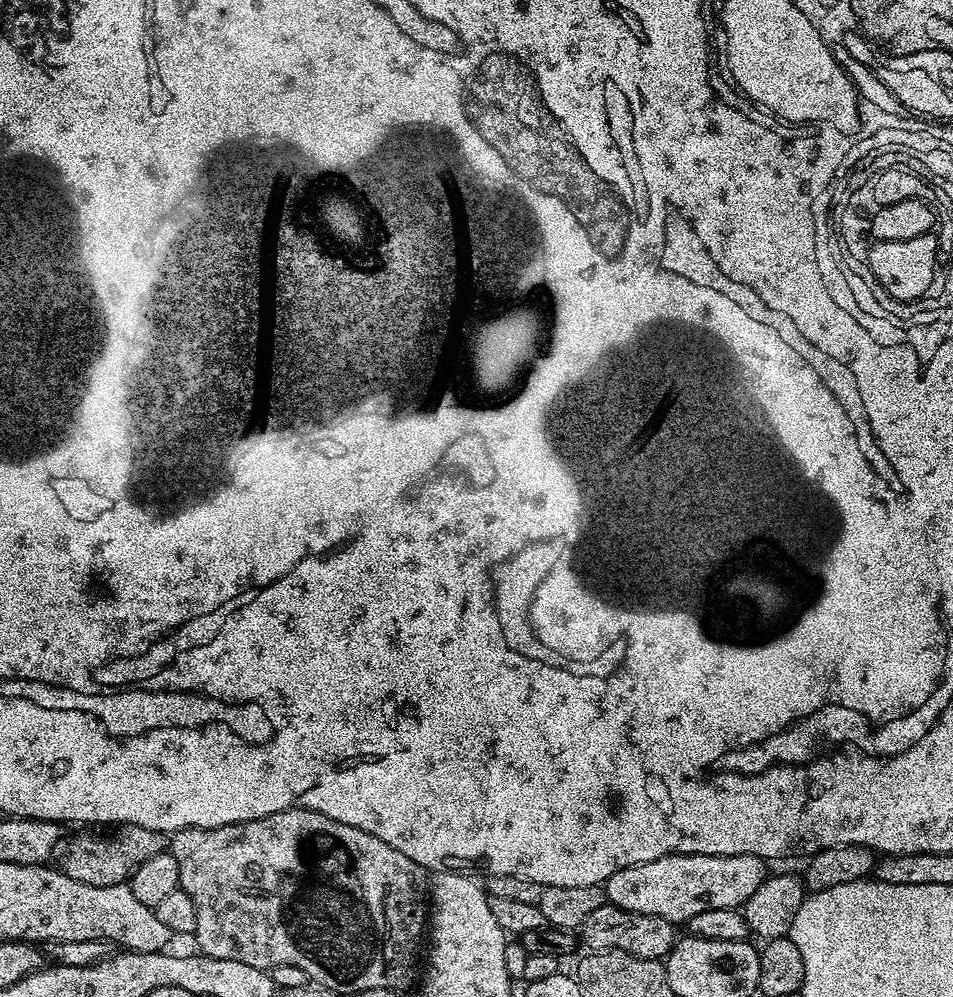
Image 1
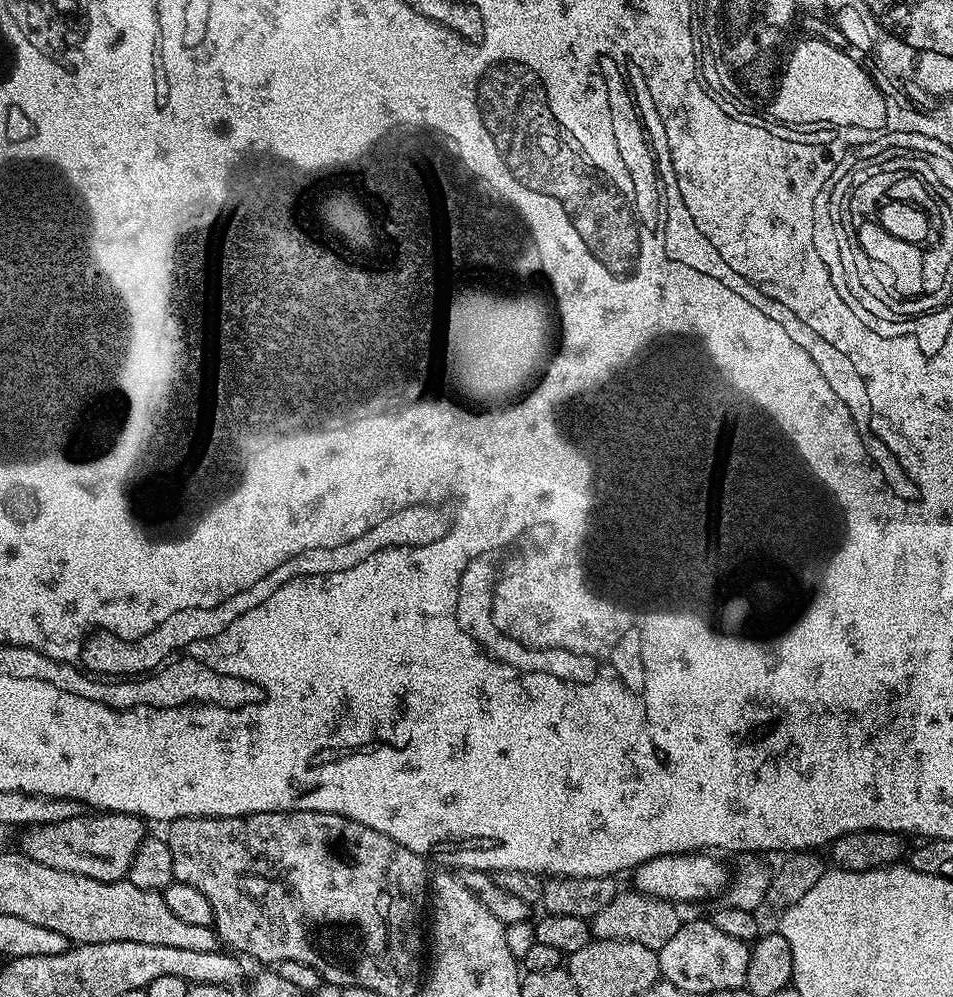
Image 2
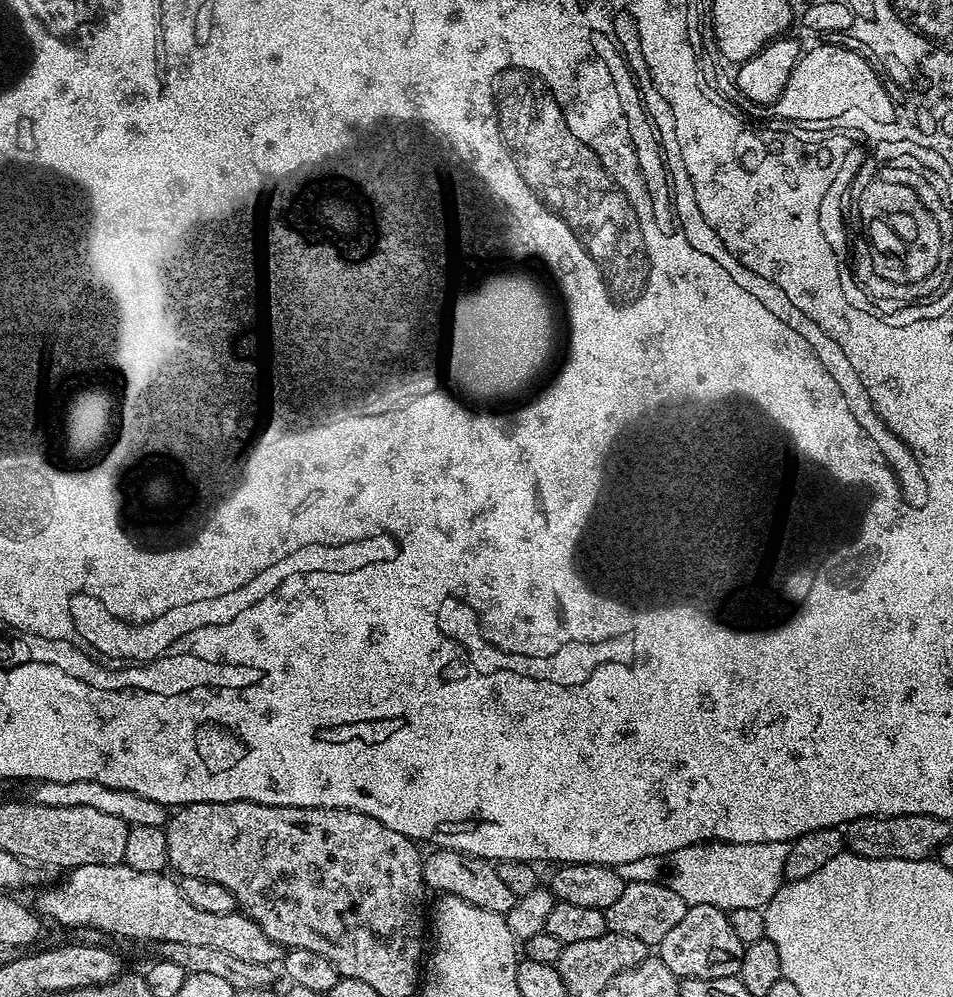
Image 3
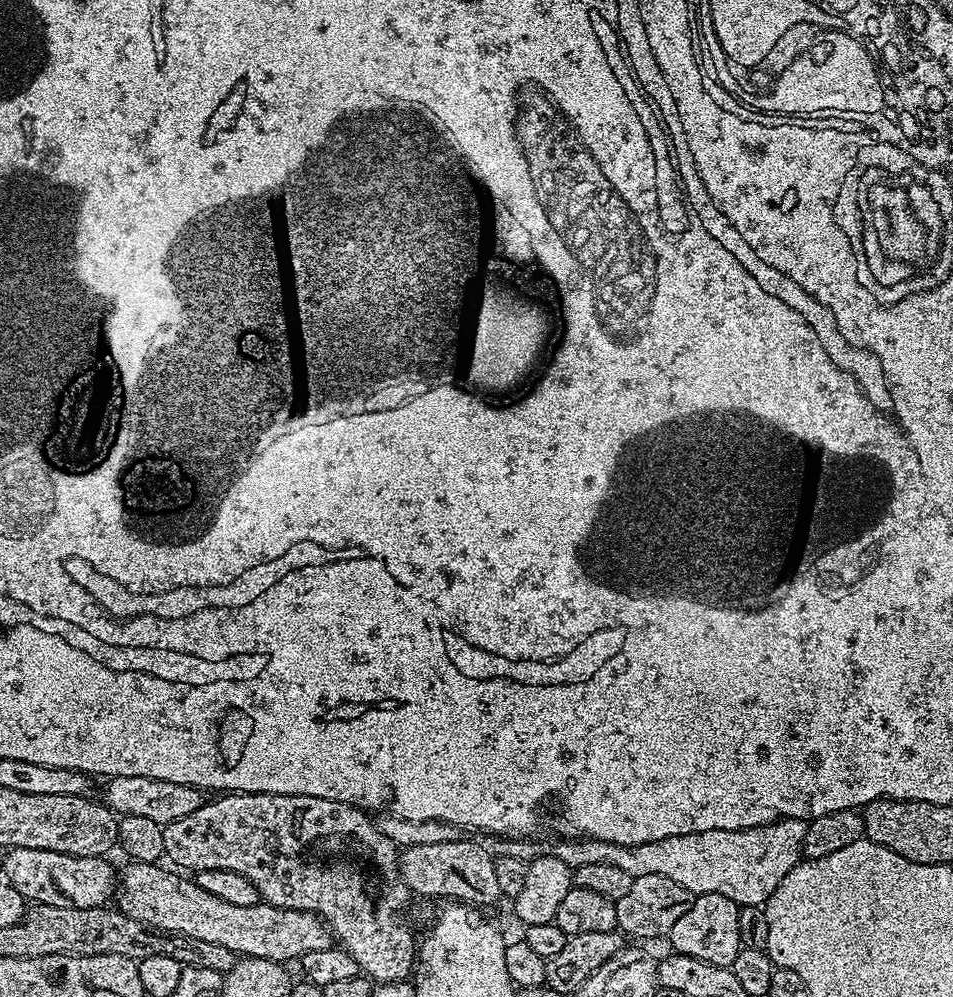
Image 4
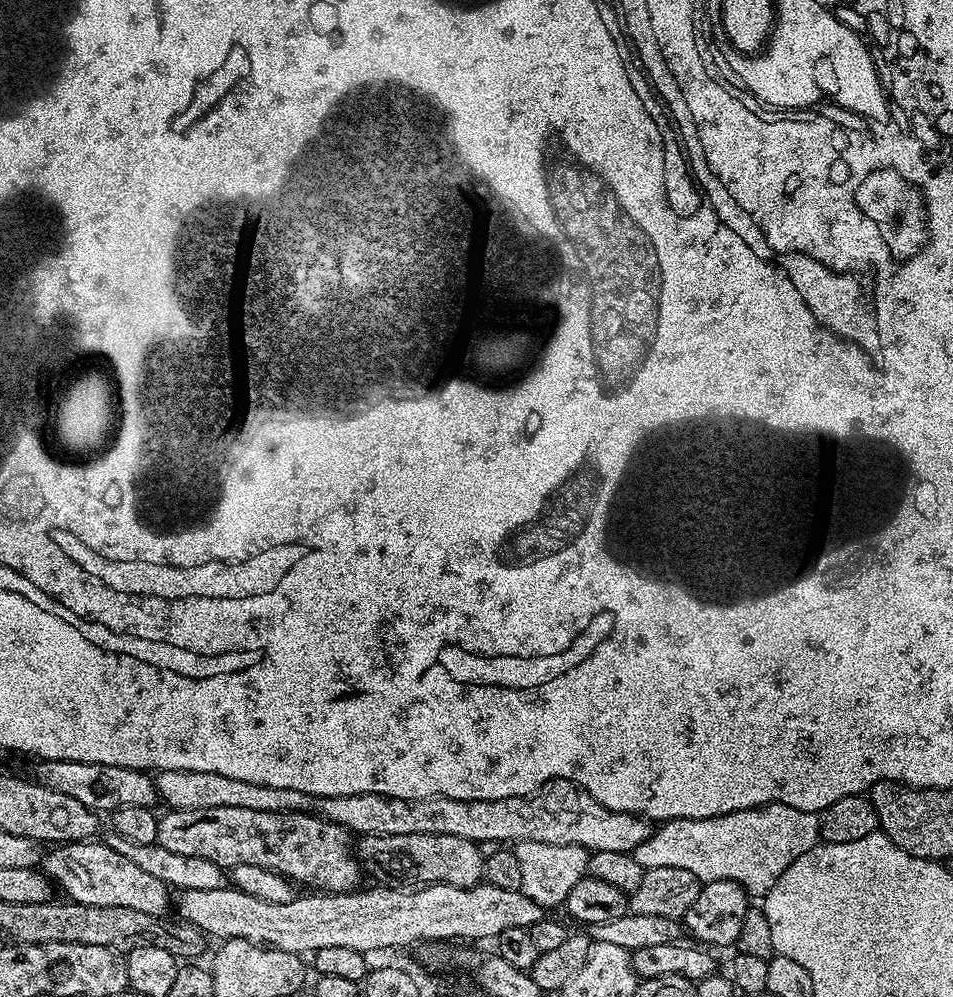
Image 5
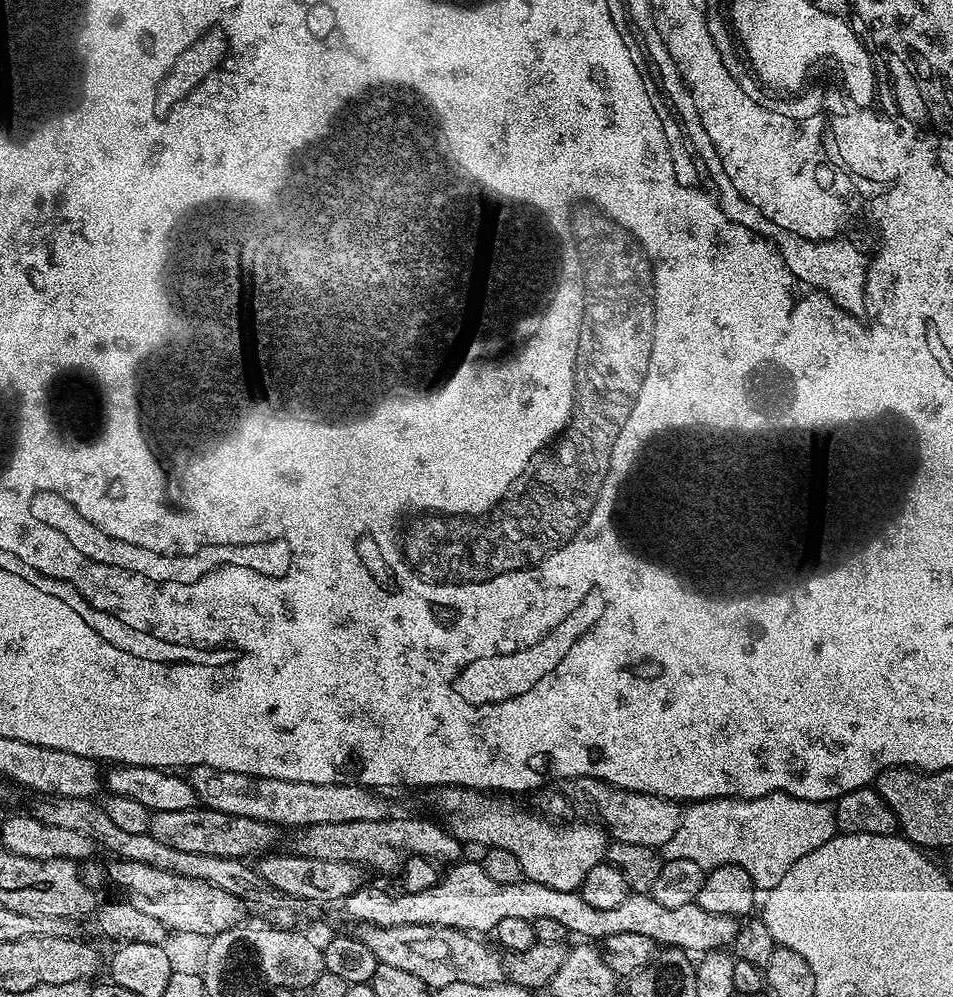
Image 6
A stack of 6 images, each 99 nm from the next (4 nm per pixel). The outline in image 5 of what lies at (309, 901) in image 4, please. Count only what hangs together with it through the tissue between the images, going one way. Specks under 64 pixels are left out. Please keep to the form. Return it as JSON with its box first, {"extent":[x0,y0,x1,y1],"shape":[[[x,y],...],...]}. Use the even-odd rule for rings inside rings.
{"extent":[157,806,362,893],"shape":[[[218,806],[218,810],[168,810],[158,819],[157,844],[166,846],[170,854],[190,854],[190,858],[206,858],[219,868],[230,870],[234,866],[266,866],[308,890],[321,893],[350,892],[361,887],[362,865],[354,847],[353,833],[347,828],[331,824],[311,812],[267,812],[241,810],[238,806]]]}

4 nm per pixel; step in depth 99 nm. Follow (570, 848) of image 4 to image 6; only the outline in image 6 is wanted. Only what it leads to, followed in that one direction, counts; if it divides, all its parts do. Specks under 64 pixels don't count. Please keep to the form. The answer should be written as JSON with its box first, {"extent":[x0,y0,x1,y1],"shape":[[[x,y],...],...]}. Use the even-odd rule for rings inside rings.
{"extent":[662,792,837,890],"shape":[[[771,792],[762,798],[753,800],[733,800],[732,797],[727,796],[721,800],[698,800],[689,803],[680,813],[680,825],[678,830],[674,830],[674,838],[670,838],[670,842],[664,844],[662,856],[664,860],[686,858],[689,862],[698,862],[698,866],[702,866],[705,870],[718,866],[742,866],[742,870],[746,870],[746,874],[750,874],[750,878],[754,878],[757,889],[767,890],[778,886],[778,882],[782,882],[783,876],[790,870],[790,866],[794,866],[794,862],[798,862],[798,858],[806,858],[806,854],[810,854],[810,850],[818,850],[818,846],[822,846],[822,842],[830,842],[830,838],[834,835],[837,835],[836,809],[831,803],[810,802],[806,798],[794,798],[785,792]]]}

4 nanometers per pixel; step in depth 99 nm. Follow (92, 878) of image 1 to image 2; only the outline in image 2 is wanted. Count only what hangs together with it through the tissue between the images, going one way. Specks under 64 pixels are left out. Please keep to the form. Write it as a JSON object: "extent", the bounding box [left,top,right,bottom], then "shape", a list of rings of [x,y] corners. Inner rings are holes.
{"extent":[19,812,146,882],"shape":[[[100,812],[78,818],[66,818],[66,822],[33,824],[23,833],[19,851],[50,870],[66,870],[70,874],[82,874],[98,882],[115,882],[127,877],[130,862],[138,854],[146,835],[145,821],[125,812]]]}

